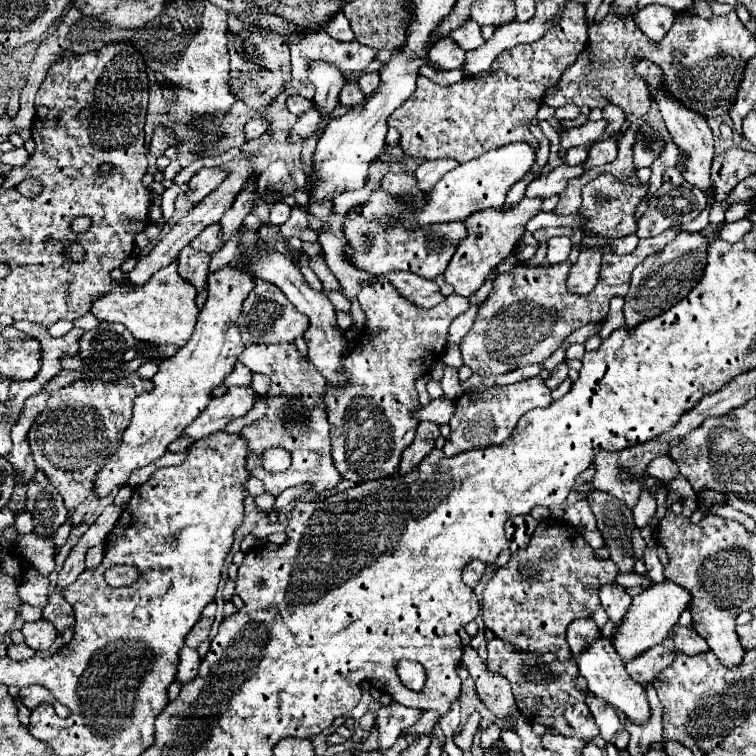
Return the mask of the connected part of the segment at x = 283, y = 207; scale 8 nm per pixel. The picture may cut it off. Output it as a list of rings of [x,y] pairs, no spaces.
[[[276,202],[272,206],[272,210],[270,210],[270,222],[272,224],[280,226],[280,224],[284,224],[288,220],[288,216],[290,216],[290,206],[286,202]]]

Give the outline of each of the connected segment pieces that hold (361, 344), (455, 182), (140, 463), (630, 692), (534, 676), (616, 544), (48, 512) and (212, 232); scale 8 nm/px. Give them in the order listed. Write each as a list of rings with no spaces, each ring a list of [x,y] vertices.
[[[372,278],[372,282],[360,290],[358,302],[366,314],[366,328],[356,340],[352,354],[344,358],[344,372],[348,374],[348,378],[352,378],[352,382],[342,388],[328,386],[322,398],[330,422],[334,466],[342,474],[342,478],[354,484],[380,480],[398,472],[402,452],[412,444],[418,426],[418,420],[412,418],[412,412],[420,408],[414,380],[424,374],[430,364],[434,364],[434,360],[444,352],[444,346],[448,342],[448,326],[470,306],[468,298],[450,294],[440,306],[434,306],[430,310],[418,308],[412,306],[412,302],[408,302],[406,298],[400,298],[400,294],[396,294],[396,288],[386,278]]]
[[[526,142],[508,144],[504,148],[484,152],[476,160],[460,164],[458,168],[450,170],[434,186],[434,190],[428,192],[428,198],[426,198],[426,204],[422,210],[414,210],[404,202],[396,202],[396,198],[386,194],[386,190],[378,188],[378,190],[374,190],[374,194],[370,196],[368,202],[352,208],[352,214],[364,214],[366,218],[390,218],[390,216],[394,216],[394,218],[404,220],[406,226],[426,226],[426,224],[436,224],[436,222],[464,220],[466,216],[470,216],[476,210],[502,206],[510,186],[514,186],[518,180],[522,180],[522,176],[528,174],[528,170],[534,166],[536,152],[538,152],[538,148],[528,146]]]
[[[230,264],[208,274],[208,298],[198,314],[194,334],[186,346],[158,364],[158,372],[152,378],[154,388],[134,400],[134,414],[124,430],[122,444],[94,480],[94,492],[100,498],[128,482],[128,476],[134,470],[144,468],[146,464],[164,456],[168,444],[174,442],[182,430],[192,424],[196,416],[200,416],[202,410],[206,410],[208,402],[212,400],[212,390],[224,382],[224,378],[234,370],[238,356],[244,352],[236,322],[240,318],[242,302],[252,290],[254,276]]]
[[[600,638],[592,646],[588,646],[588,650],[578,658],[578,668],[580,668],[580,674],[586,678],[588,690],[592,694],[600,696],[610,706],[614,706],[620,712],[624,712],[626,720],[630,720],[630,722],[636,722],[636,724],[648,722],[650,706],[648,706],[648,700],[646,700],[646,690],[638,682],[632,682],[632,678],[628,676],[628,672],[624,668],[622,658],[616,654],[616,650],[614,650],[610,640]]]
[[[504,640],[488,642],[488,666],[494,672],[504,674],[516,698],[516,706],[528,722],[538,722],[556,728],[564,736],[574,736],[580,740],[594,740],[600,736],[600,728],[594,722],[594,714],[586,704],[586,690],[576,688],[576,660],[538,664],[538,654],[528,654],[526,650],[512,650]]]
[[[594,490],[594,498],[588,498],[588,504],[598,520],[598,530],[604,536],[606,548],[610,550],[610,560],[620,568],[620,572],[634,572],[634,546],[632,546],[632,530],[634,530],[634,514],[632,510],[628,510],[628,506],[624,506],[624,502],[620,502],[618,498],[612,498],[612,494],[604,494],[600,490]]]
[[[36,470],[36,478],[28,482],[28,498],[26,508],[32,514],[34,532],[42,536],[54,536],[58,526],[68,518],[68,510],[64,508],[64,500],[60,492],[44,478],[42,470]]]
[[[212,224],[212,226],[206,226],[192,242],[190,242],[190,246],[194,248],[194,250],[200,250],[200,252],[208,252],[208,254],[212,254],[212,252],[216,252],[216,250],[220,250],[220,238],[218,238],[218,230],[220,230],[220,226],[218,224]]]

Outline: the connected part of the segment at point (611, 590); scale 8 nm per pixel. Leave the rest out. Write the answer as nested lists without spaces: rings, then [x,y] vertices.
[[[606,584],[600,588],[600,602],[608,614],[608,618],[618,626],[632,602],[632,598],[626,594],[626,590],[620,584]]]

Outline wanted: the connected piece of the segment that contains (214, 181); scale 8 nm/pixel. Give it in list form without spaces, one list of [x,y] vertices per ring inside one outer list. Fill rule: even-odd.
[[[202,168],[188,182],[188,192],[186,192],[188,202],[196,206],[200,200],[204,200],[204,196],[214,192],[224,178],[226,178],[226,170],[222,168]]]

